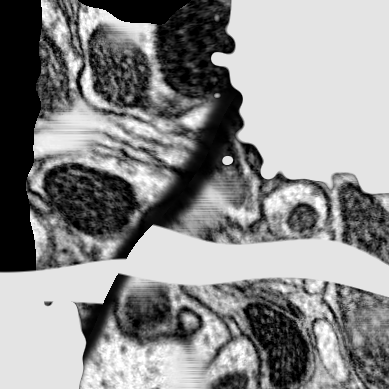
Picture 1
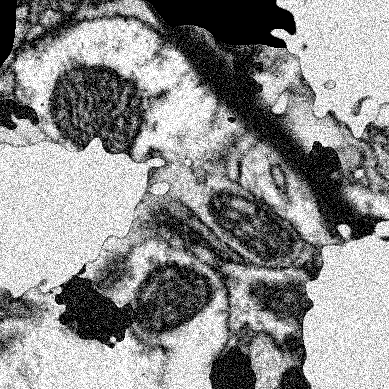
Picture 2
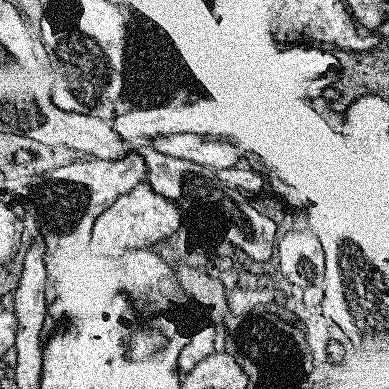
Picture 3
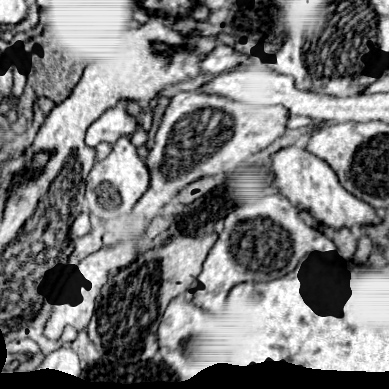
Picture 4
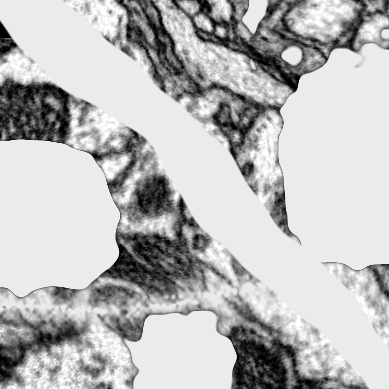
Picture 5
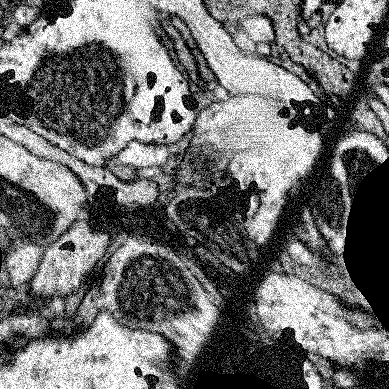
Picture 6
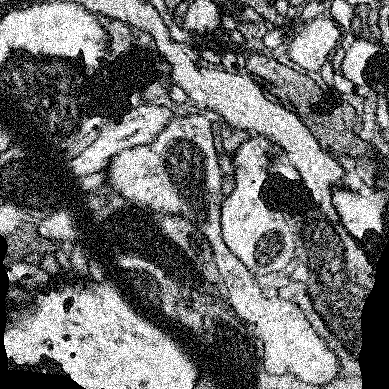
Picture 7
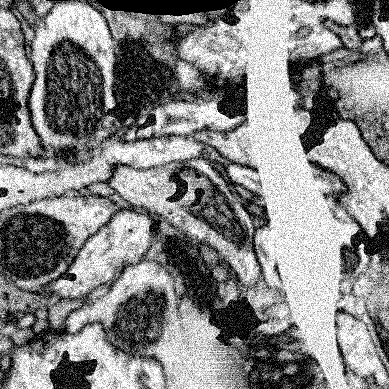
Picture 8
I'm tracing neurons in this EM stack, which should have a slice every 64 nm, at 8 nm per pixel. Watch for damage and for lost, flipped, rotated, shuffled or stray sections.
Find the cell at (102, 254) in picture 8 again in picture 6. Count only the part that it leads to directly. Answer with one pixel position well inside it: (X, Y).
(69, 264)

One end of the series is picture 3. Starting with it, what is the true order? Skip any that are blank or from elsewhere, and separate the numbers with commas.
3, 1, 8, 4, 7, 5, 6, 2

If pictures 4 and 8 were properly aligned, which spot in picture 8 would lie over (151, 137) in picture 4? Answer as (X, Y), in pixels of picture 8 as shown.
(236, 194)

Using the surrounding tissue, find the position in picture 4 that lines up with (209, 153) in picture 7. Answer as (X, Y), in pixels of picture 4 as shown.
(171, 123)

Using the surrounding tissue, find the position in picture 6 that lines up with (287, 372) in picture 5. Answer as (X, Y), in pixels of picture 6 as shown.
(265, 338)

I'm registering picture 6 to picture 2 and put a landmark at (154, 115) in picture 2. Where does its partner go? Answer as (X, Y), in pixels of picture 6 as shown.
(137, 106)

